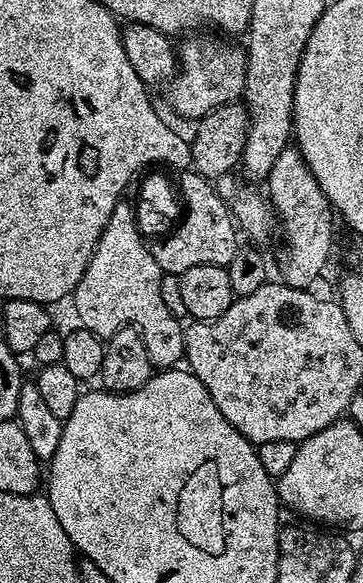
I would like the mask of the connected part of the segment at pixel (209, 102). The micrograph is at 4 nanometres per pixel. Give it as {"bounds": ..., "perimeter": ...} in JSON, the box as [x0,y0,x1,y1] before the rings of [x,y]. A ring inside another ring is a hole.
{"bounds":[165,35,247,123],"perimeter":[[[203,35],[188,36],[188,41],[178,46],[177,57],[182,62],[182,72],[165,85],[168,107],[177,116],[188,117],[191,123],[198,122],[200,117],[209,115],[217,107],[238,102],[243,97],[247,78],[247,50],[242,44],[234,45],[231,39],[218,41],[215,37],[199,36]]]}

